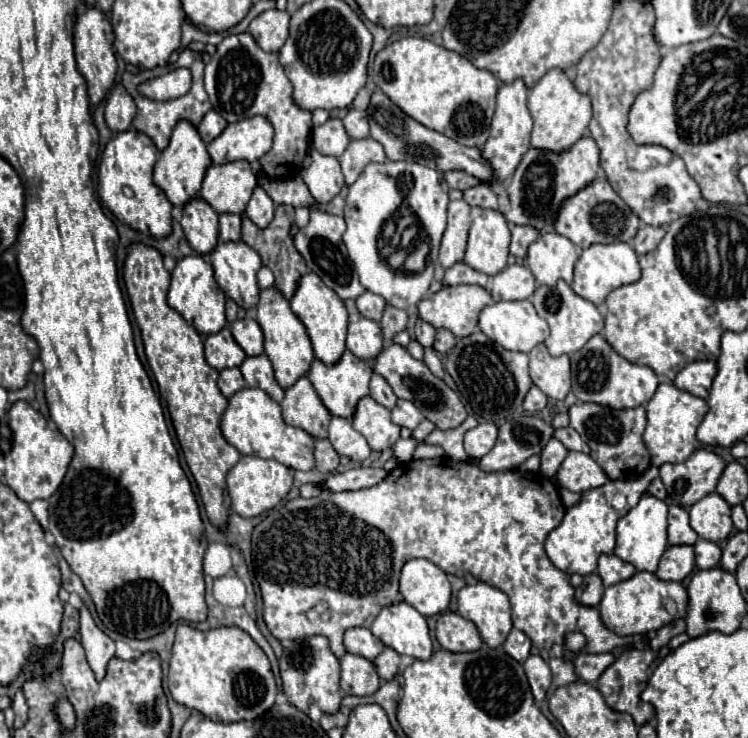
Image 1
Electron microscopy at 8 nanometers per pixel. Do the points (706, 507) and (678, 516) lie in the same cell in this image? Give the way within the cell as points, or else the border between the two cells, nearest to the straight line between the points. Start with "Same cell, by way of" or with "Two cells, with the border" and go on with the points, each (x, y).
Two cells, with the border (688, 507), (691, 528), (693, 528), (693, 530), (697, 532), (697, 534), (700, 536), (700, 539)

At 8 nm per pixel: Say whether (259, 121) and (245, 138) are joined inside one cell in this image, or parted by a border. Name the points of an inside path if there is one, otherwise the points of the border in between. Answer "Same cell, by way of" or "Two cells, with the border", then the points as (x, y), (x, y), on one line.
Same cell, by way of (255, 133)

